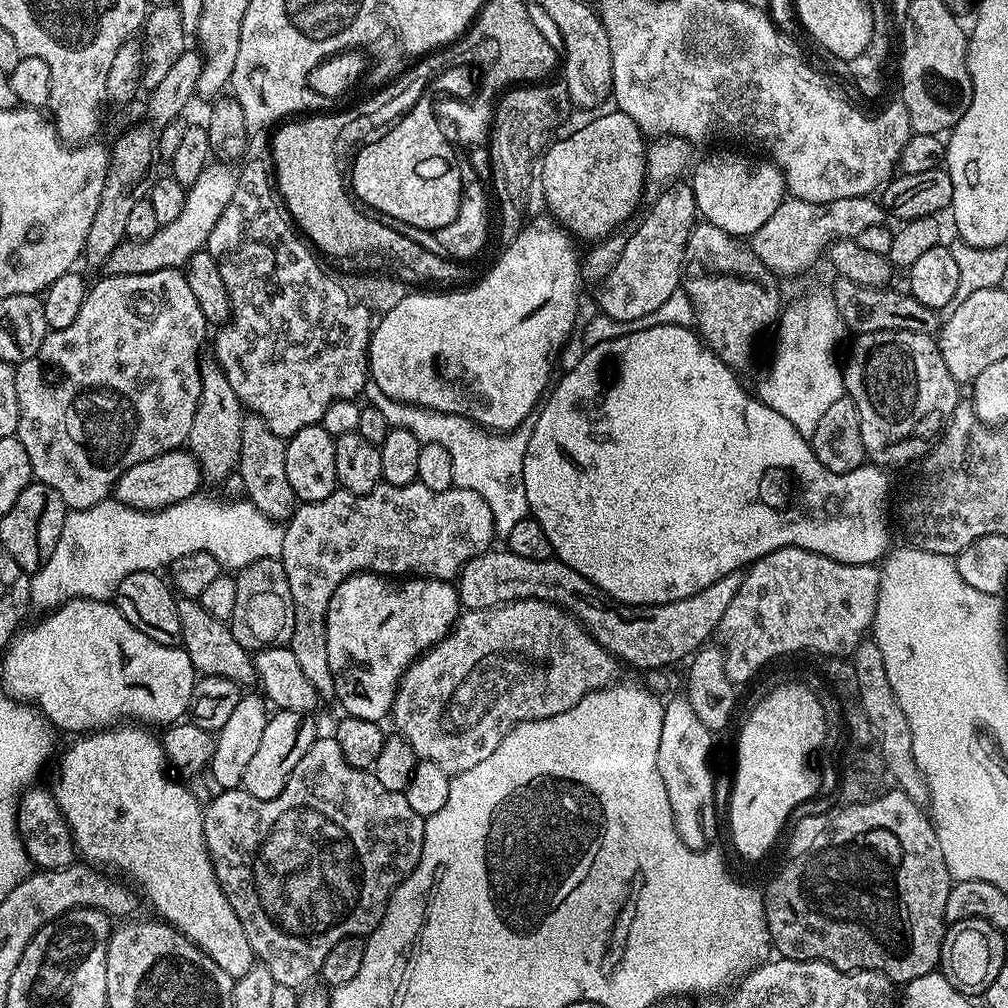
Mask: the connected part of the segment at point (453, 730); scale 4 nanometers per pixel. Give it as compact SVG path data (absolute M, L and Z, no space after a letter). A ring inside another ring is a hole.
M516 600L513 604L499 604L496 608L464 610L457 616L450 631L404 671L404 676L396 688L390 720L396 723L395 731L405 744L410 745L417 758L434 762L434 766L442 766L442 770L449 774L465 772L470 770L470 766L478 766L478 762L486 762L486 758L490 758L490 754L498 750L502 738L506 738L506 734L514 726L562 714L574 707L586 694L596 692L599 688L607 688L617 679L616 667L618 667L616 657L610 655L569 612L563 612L561 608L553 604L547 604L541 600Z

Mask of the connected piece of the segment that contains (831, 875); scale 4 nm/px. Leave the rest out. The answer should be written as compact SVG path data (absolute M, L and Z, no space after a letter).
M889 790L883 796L865 804L844 804L837 812L824 812L821 816L804 816L792 832L792 841L788 844L789 860L776 872L776 877L763 889L764 917L768 923L770 944L776 948L785 960L821 960L832 964L844 972L881 972L897 985L903 986L922 974L937 971L940 963L940 951L944 941L946 921L946 898L954 883L942 858L942 846L936 837L935 827L921 808L904 792Z

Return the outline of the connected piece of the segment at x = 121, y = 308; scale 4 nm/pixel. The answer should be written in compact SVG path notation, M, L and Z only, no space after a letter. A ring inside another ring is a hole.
M163 268L162 270L154 270L146 274L122 274L121 276L104 274L104 277L97 284L93 283L86 294L86 302L82 302L82 310L78 310L78 318L74 318L74 322L70 322L70 326L66 326L66 330L49 331L47 338L42 342L42 346L38 346L38 354L34 354L34 358L26 358L16 368L16 393L18 394L20 417L18 418L15 437L22 442L22 446L26 446L26 455L30 458L33 477L39 483L50 486L50 490L55 490L58 493L58 498L62 498L62 502L69 510L86 510L95 504L100 504L103 500L109 499L113 495L118 478L122 478L122 474L126 474L126 470L130 470L130 466L138 466L138 462L146 462L150 458L158 458L167 452L177 451L187 441L190 434L190 426L194 426L194 414L198 406L198 398L200 397L200 361L202 359L200 347L203 346L204 335L208 331L210 331L209 322L202 314L198 301L194 299L194 294L190 291L190 282L187 275L181 269Z

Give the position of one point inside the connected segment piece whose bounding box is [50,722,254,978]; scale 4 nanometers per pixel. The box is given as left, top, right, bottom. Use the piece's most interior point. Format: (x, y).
(112, 786)

